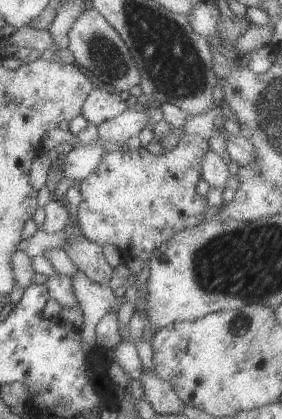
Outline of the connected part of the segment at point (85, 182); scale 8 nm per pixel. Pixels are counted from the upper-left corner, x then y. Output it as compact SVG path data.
M179 134L179 142L171 150L165 150L164 154L159 156L150 153L146 148L140 147L135 151L108 151L100 161L100 164L92 171L86 178L83 178L79 181L79 186L81 188L82 200L79 204L79 211L77 214L77 222L79 227L84 232L84 236L93 243L99 244L101 247L106 246L107 244L112 244L119 248L120 252L131 252L131 255L134 257L140 257L142 260L148 260L149 254L161 244L164 244L164 241L167 241L172 235L175 235L178 231L182 229L187 229L188 227L194 226L195 224L201 223L203 221L202 214L204 210L202 207L208 206L206 195L202 196L198 194L198 186L202 183L201 178L201 156L210 149L210 144L208 139L202 138L199 135L190 135L190 134Z

